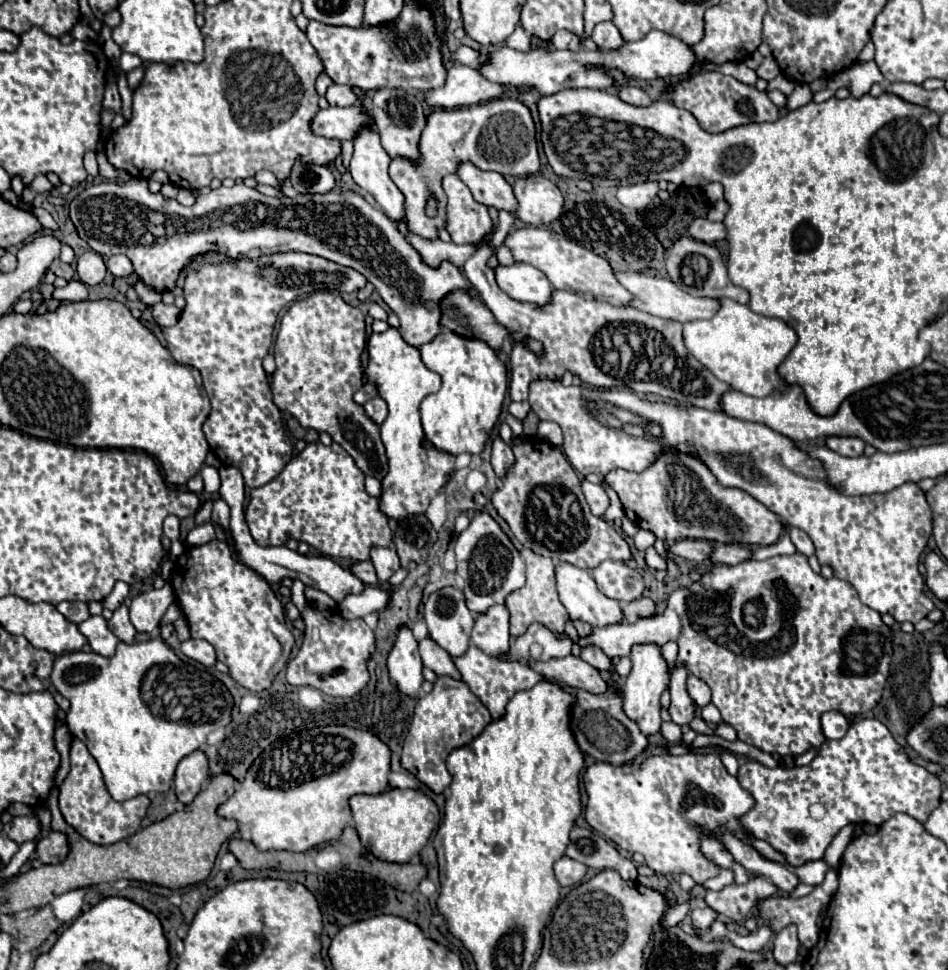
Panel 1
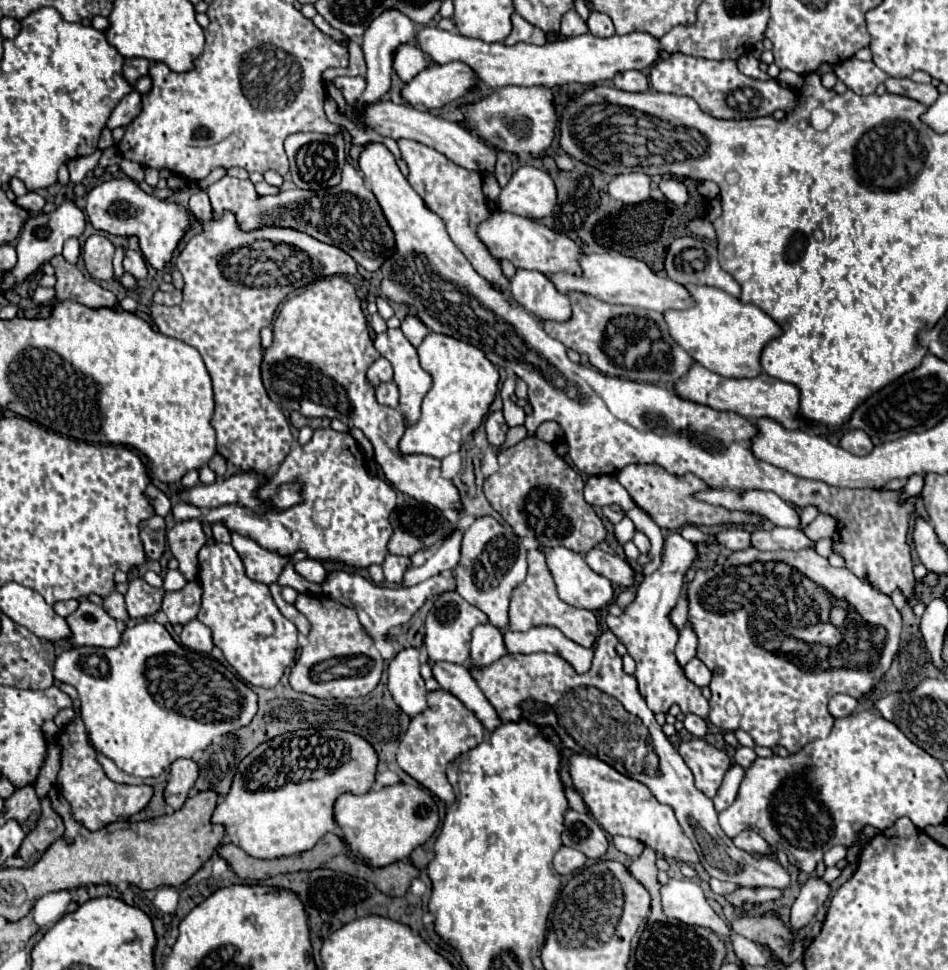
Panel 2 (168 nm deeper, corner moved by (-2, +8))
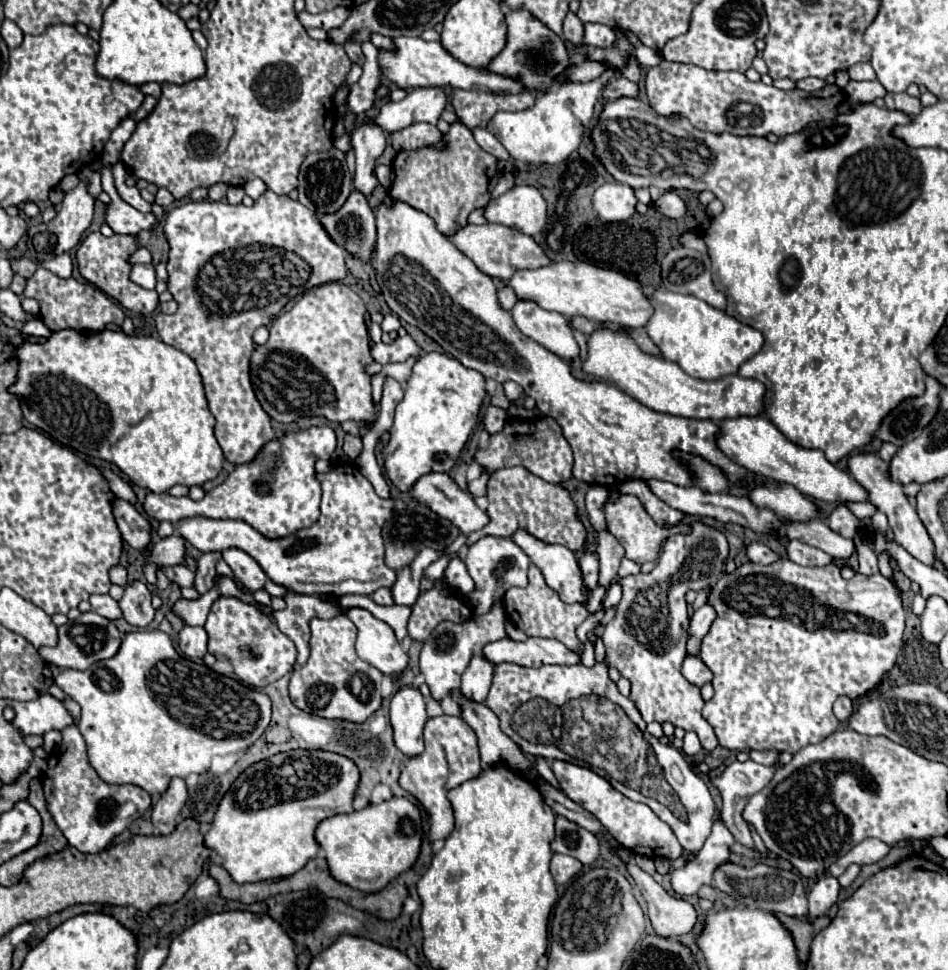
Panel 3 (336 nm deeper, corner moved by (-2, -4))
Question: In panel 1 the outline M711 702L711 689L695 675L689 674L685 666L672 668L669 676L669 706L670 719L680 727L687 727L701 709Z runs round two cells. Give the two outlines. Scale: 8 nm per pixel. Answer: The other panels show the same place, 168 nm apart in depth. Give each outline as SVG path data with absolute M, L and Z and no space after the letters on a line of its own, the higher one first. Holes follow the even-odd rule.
M685 666L672 668L669 676L669 706L670 719L680 727L687 727L698 713L686 689L689 676Z
M689 674L686 681L686 689L698 711L711 702L711 689L699 677Z

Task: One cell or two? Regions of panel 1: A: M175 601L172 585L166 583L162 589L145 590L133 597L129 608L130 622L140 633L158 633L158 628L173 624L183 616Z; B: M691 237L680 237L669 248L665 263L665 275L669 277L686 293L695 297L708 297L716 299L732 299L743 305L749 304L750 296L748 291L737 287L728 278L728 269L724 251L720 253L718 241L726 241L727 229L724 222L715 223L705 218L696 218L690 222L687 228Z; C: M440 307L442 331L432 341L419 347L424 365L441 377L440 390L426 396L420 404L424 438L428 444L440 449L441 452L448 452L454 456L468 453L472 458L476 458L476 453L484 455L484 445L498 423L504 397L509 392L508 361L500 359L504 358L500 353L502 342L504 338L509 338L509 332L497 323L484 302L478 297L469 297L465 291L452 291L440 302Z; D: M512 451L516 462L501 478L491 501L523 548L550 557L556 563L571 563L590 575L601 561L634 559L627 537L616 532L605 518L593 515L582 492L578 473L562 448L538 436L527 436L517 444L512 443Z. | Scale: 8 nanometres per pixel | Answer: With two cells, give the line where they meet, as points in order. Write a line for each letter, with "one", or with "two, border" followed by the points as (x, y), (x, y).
A: two, border (174, 599), (159, 620), (159, 626)
B: two, border (690, 237), (704, 242), (717, 245)
C: two, border (443, 328), (446, 327), (450, 331), (457, 332), (463, 336), (480, 338), (499, 353)
D: one

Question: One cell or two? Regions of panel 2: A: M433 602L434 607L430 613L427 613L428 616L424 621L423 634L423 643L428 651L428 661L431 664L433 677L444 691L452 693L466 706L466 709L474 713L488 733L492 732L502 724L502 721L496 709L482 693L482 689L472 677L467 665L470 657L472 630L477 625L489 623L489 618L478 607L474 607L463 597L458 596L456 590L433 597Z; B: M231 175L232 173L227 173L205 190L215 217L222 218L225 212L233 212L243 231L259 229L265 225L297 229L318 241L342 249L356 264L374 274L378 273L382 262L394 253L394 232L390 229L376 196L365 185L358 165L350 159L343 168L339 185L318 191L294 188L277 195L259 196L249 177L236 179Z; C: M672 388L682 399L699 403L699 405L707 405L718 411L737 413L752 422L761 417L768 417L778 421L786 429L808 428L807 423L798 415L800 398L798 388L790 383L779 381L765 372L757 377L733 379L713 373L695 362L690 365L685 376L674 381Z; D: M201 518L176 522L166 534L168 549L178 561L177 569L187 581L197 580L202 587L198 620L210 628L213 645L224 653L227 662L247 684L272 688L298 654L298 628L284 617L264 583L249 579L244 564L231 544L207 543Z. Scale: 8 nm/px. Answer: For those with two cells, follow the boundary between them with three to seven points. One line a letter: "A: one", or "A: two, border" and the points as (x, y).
A: two, border (431, 664), (442, 660), (456, 664), (466, 664)
B: one
C: one
D: two, border (206, 543), (197, 552), (197, 579)

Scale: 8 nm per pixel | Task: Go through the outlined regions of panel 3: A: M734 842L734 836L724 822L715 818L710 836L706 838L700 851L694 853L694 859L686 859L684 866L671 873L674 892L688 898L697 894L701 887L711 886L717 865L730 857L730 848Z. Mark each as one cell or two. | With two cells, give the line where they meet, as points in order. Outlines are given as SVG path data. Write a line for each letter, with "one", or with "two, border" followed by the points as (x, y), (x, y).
A: one

